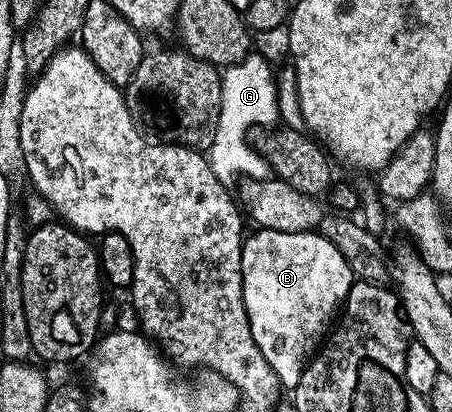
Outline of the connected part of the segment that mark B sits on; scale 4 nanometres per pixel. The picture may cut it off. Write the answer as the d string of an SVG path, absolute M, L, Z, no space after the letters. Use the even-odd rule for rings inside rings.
M256 229L254 233L248 233L244 237L241 252L243 303L249 316L249 328L253 332L257 348L261 348L261 356L265 356L269 368L273 368L280 387L294 388L301 380L309 359L332 329L333 319L346 302L347 294L351 291L353 271L345 256L341 256L341 252L333 248L333 244L322 232L273 232Z

